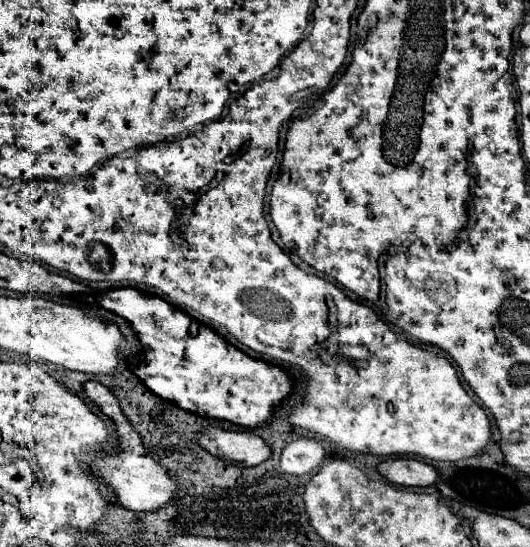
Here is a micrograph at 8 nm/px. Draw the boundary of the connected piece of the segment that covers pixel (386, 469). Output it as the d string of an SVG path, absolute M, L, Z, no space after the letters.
M394 459L380 463L378 471L392 483L404 487L428 487L438 483L438 471L416 459Z

